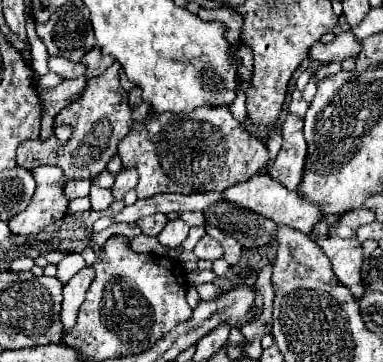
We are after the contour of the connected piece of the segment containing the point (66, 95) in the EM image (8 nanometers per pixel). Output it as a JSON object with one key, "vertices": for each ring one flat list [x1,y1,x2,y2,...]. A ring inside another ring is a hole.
{"vertices":[[78,76,72,80,64,80,60,86,52,90,40,88,42,98,42,121,40,137,47,139,52,134,53,121,68,104,76,102,80,98,80,92,84,92,84,84,88,82,86,76]]}

